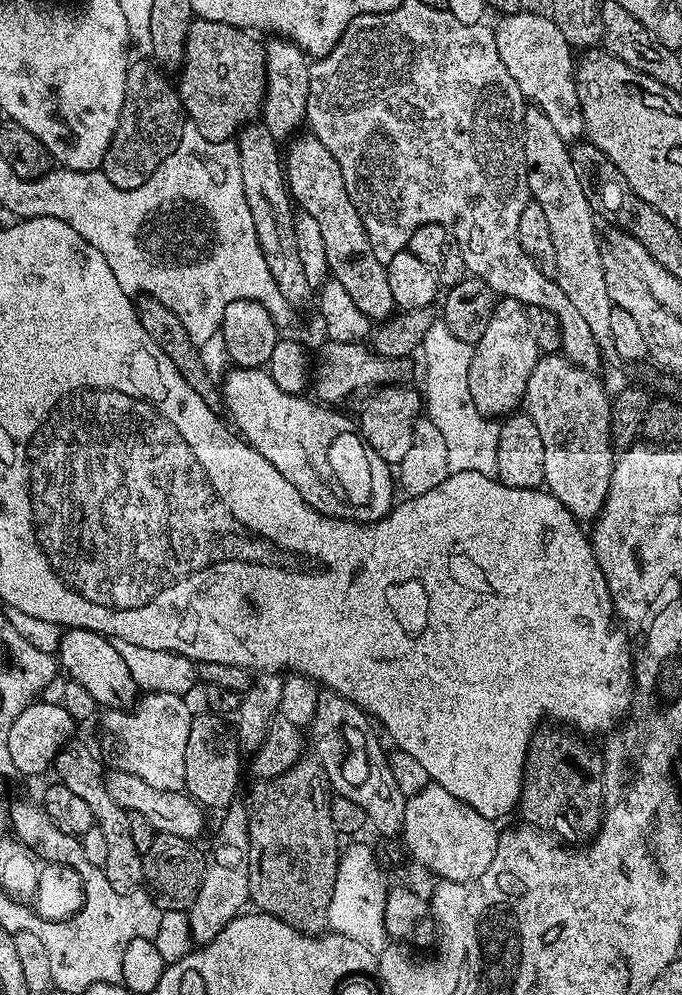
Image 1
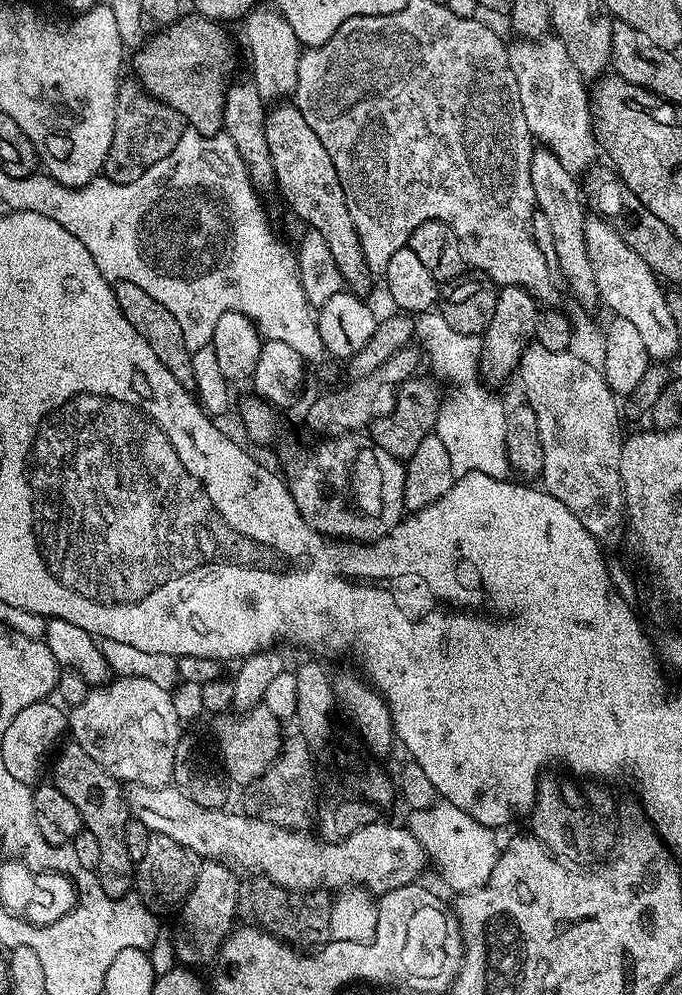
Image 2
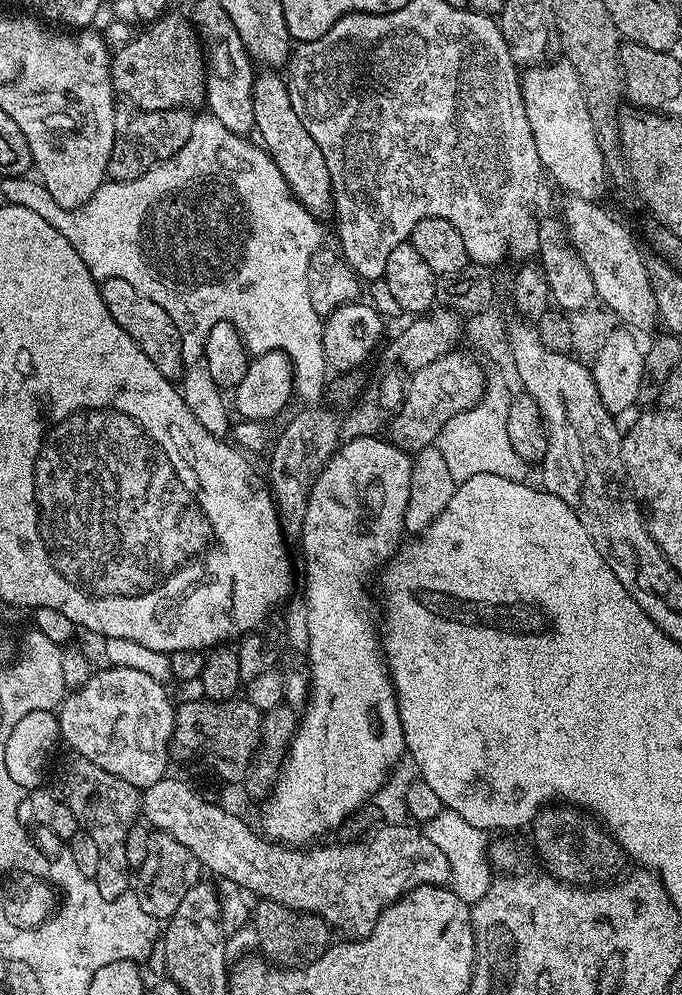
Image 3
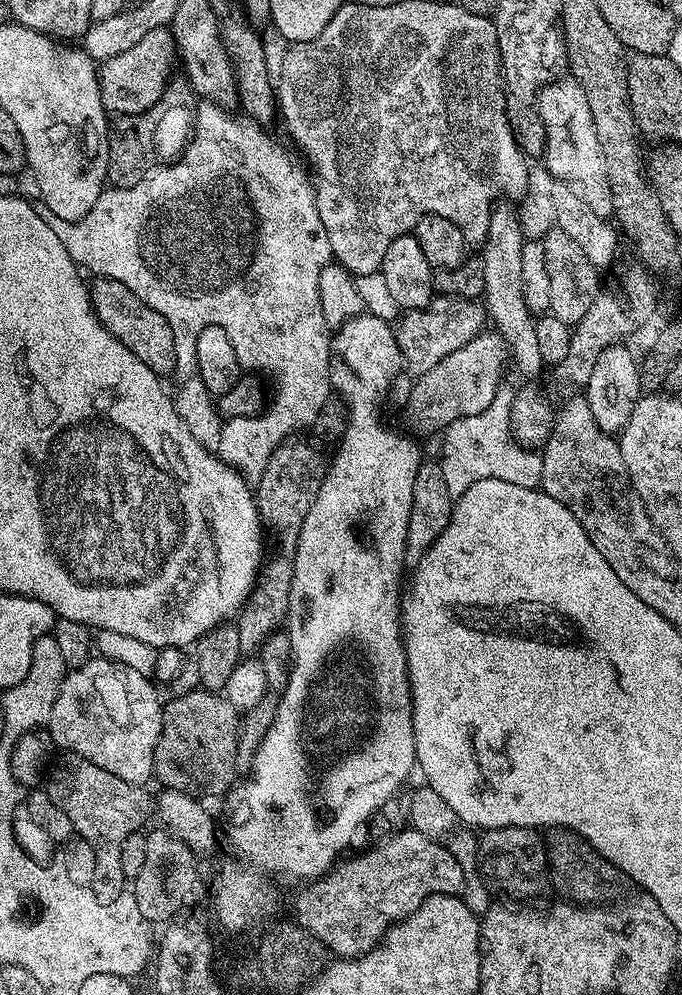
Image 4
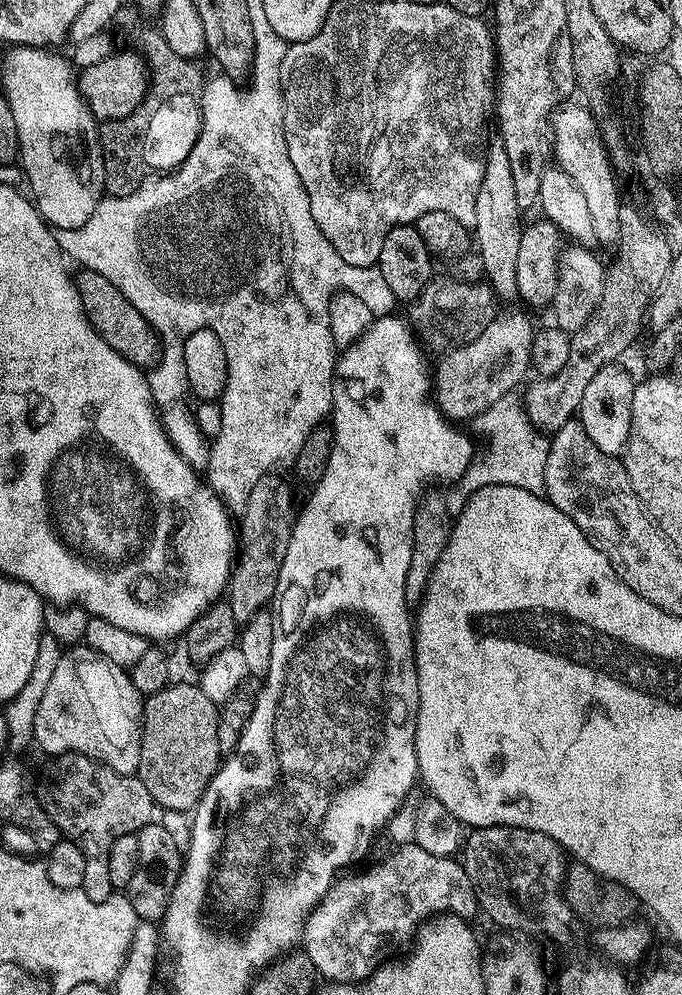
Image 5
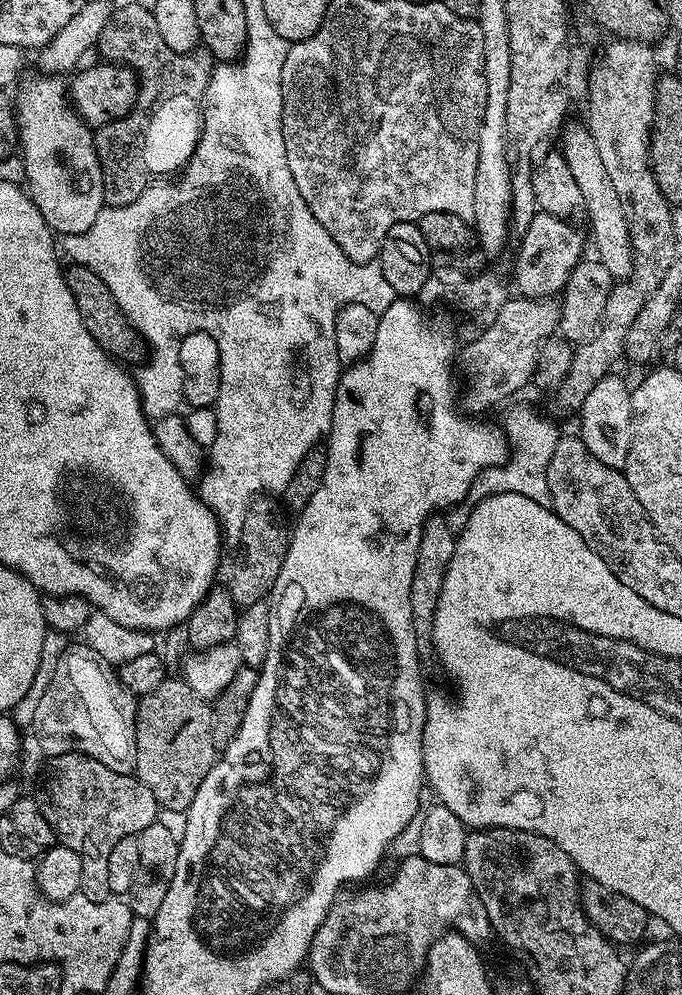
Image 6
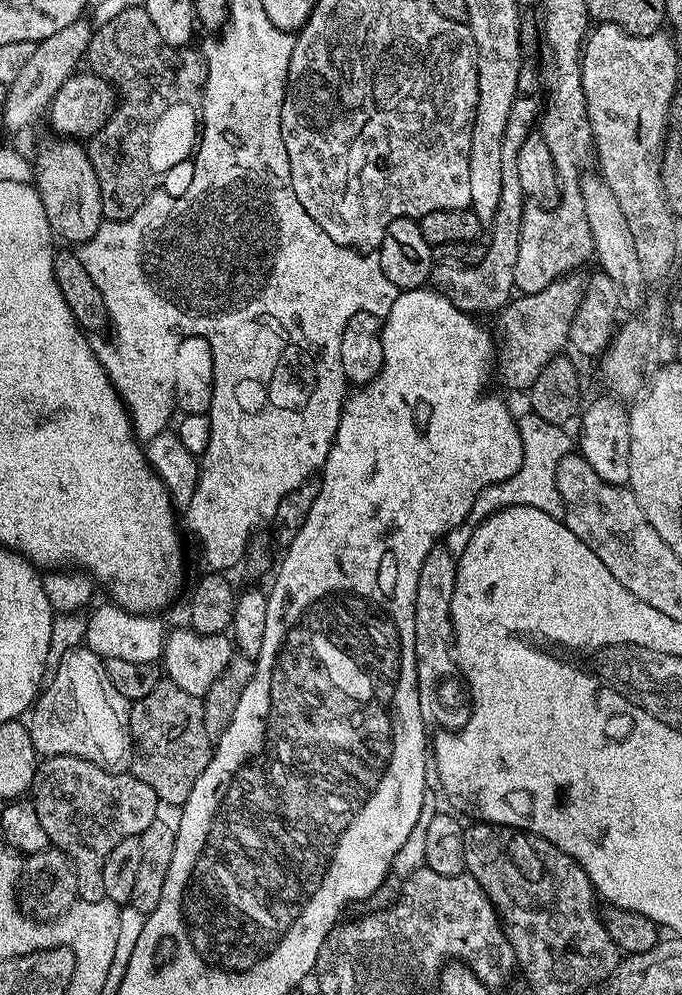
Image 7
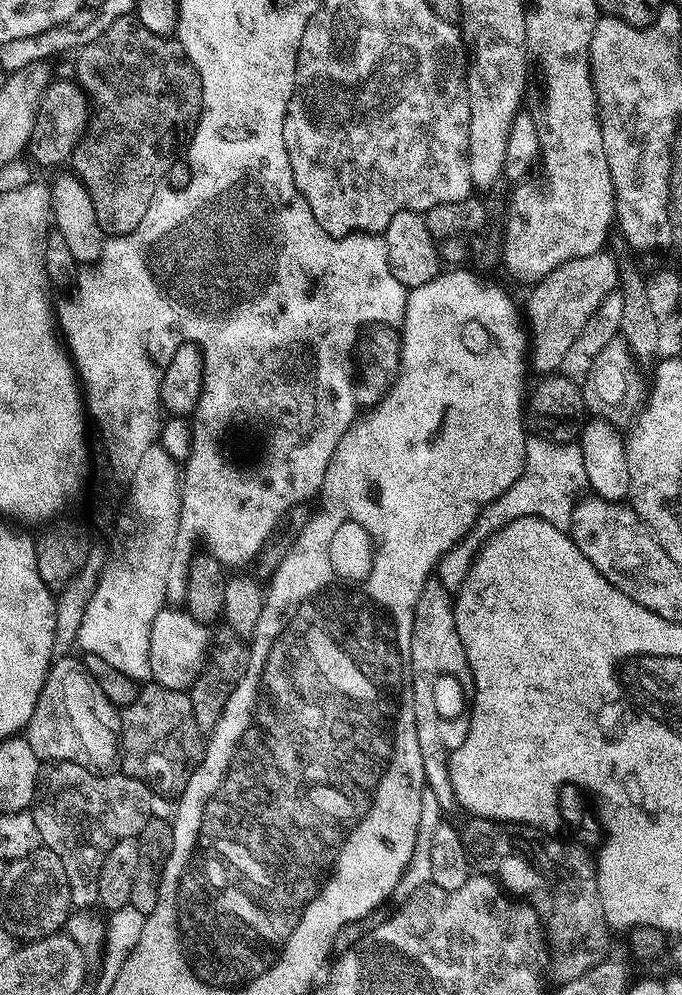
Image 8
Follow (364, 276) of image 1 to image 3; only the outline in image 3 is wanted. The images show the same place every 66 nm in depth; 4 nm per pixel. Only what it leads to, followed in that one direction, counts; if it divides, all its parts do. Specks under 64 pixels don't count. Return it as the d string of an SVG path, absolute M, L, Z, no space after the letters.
M260 70L252 81L252 97L254 98L255 131L260 132L259 143L278 170L282 170L282 178L286 178L288 188L310 214L318 218L331 217L334 212L332 202L332 183L330 170L326 170L326 158L322 158L322 150L306 126L302 126L302 118L294 114L294 106L290 102L288 86L283 75L274 70Z

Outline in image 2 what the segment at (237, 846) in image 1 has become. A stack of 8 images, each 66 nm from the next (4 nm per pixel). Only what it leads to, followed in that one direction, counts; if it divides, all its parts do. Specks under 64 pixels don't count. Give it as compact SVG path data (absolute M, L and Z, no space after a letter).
M209 861L201 863L200 873L194 882L194 886L190 890L190 894L184 903L178 909L180 921L176 924L176 932L174 931L174 941L176 949L176 960L181 965L187 966L192 970L200 970L203 964L211 965L224 941L228 939L233 931L236 920L236 907L240 904L240 884L236 881L237 873L229 868L226 864L221 864L219 861Z

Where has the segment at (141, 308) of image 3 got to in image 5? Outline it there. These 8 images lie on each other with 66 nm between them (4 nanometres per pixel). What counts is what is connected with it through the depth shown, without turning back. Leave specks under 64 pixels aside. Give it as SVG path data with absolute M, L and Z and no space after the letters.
M89 268L77 271L77 273L75 273L74 279L78 298L82 298L82 310L97 334L115 352L122 354L122 358L126 358L137 368L151 370L157 367L161 363L162 337L160 333L152 328L141 312L134 310L134 306L126 298L126 294L122 294L122 290L118 290L118 286L114 286L114 282L110 282L110 278Z

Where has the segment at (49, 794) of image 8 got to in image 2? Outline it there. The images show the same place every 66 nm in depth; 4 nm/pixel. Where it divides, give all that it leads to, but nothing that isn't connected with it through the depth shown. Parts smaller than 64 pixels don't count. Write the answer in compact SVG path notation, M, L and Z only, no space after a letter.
M75 742L69 743L64 753L55 757L50 768L50 780L55 784L78 810L86 831L94 834L98 842L98 866L94 870L102 890L112 900L122 900L134 888L134 861L126 854L126 822L130 818L128 803L124 800L125 789L121 781L115 780L86 750L82 750Z

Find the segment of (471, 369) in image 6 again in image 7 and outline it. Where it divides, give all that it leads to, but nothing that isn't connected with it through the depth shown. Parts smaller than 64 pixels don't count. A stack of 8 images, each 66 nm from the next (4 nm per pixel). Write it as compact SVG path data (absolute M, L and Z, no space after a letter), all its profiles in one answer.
M569 274L550 282L550 286L546 286L546 290L538 290L538 294L520 294L504 305L498 316L499 339L502 341L498 348L498 372L500 368L506 387L528 390L542 368L569 347L570 326L574 322L574 314L578 314L585 287L585 277Z

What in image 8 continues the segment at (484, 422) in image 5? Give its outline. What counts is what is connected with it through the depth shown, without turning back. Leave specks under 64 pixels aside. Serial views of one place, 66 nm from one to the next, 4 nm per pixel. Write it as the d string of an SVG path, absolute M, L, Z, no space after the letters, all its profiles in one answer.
M544 434L529 435L524 441L524 472L498 498L494 498L476 516L476 524L454 545L438 565L438 579L449 588L459 589L468 573L468 567L475 560L480 548L503 524L514 522L523 516L540 516L559 528L567 529L572 522L572 512L576 508L579 490L585 485L586 470L582 462L579 443L560 443Z

